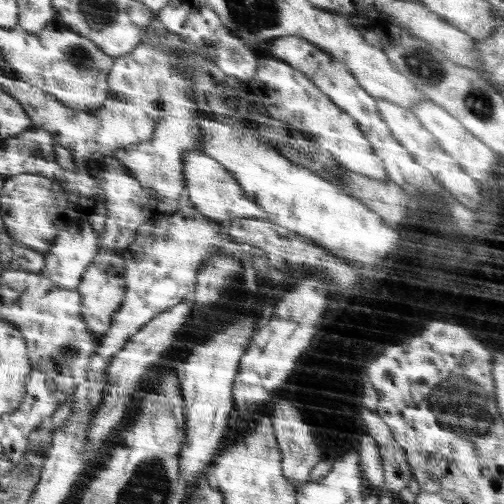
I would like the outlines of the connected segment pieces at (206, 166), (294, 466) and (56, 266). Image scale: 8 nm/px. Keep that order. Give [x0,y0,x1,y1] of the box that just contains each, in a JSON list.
[[183,150,267,224],[270,400,320,490],[41,222,98,289]]

